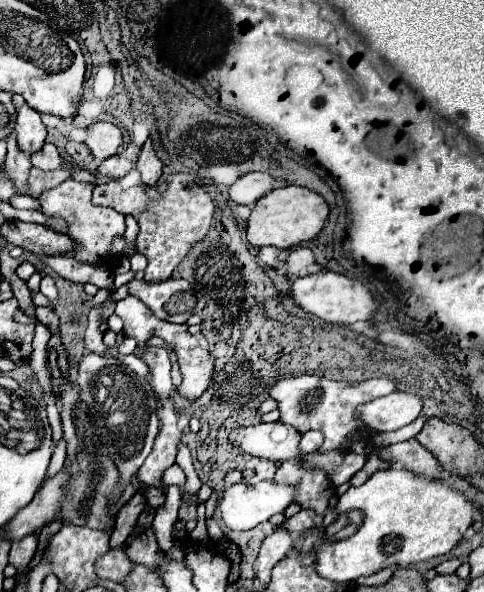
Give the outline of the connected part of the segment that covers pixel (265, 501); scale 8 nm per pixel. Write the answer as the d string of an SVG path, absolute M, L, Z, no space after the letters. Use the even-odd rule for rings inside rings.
M260 480L258 484L240 482L240 484L234 484L224 490L224 496L220 500L220 514L228 528L250 530L250 528L258 526L260 522L270 520L274 514L284 512L294 502L294 496L296 496L296 486L278 484L274 480Z

